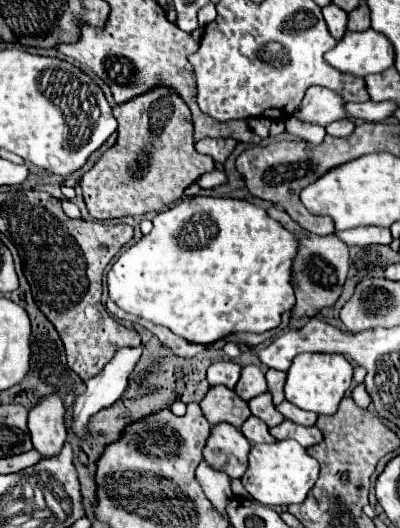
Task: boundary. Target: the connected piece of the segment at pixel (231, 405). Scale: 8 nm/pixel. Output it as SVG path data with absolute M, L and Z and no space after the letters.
M211 387L199 405L211 425L229 423L233 427L241 427L245 419L251 417L251 411L245 401L239 399L235 391L227 387Z

